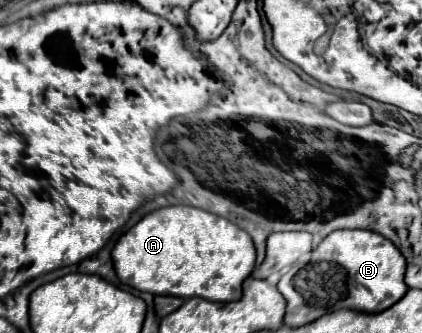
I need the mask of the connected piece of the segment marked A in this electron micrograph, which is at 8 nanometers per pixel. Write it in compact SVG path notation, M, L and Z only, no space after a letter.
M166 206L122 234L112 260L120 282L140 292L234 302L242 298L242 282L256 268L256 248L248 232L222 216L194 206Z

